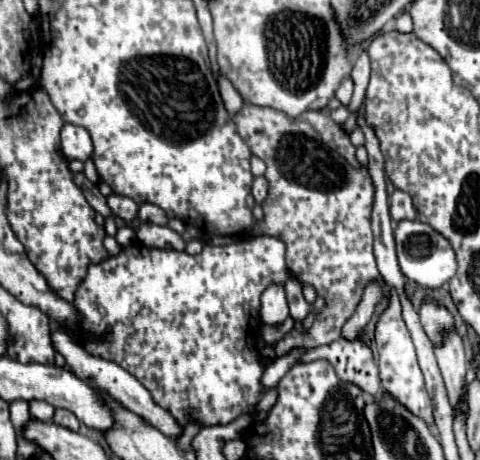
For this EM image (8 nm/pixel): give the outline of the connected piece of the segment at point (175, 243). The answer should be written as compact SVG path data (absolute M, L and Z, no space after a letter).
M142 222L136 230L136 236L144 246L156 246L160 250L184 250L186 246L182 236L170 230L168 226L156 226L156 224Z

